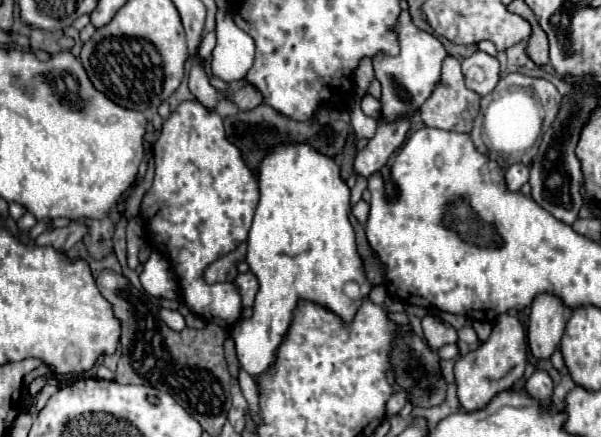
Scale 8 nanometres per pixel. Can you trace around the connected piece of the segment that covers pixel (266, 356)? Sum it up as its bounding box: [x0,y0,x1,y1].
[231,145,371,383]

